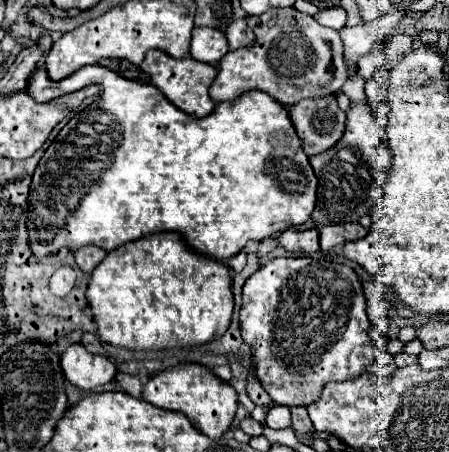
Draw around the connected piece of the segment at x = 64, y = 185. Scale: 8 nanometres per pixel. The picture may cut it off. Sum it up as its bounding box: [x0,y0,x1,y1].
[26,65,316,261]

